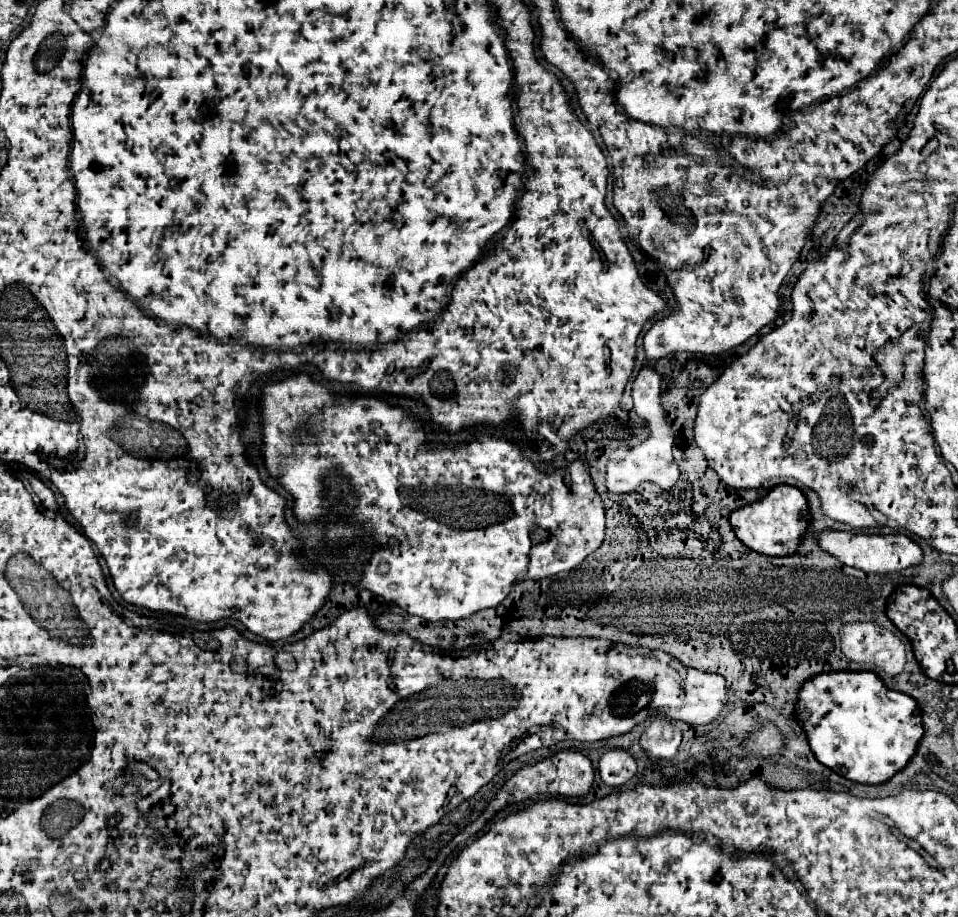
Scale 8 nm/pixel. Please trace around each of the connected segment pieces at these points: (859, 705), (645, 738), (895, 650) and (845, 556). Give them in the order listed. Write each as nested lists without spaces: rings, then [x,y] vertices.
[[[829,672],[829,674],[819,674],[819,676],[815,676],[815,678],[811,678],[803,684],[803,688],[799,692],[797,708],[809,710],[809,718],[803,722],[803,726],[805,726],[805,732],[809,736],[809,746],[811,746],[815,758],[821,764],[825,764],[827,768],[831,768],[833,772],[837,772],[839,776],[845,776],[845,778],[849,778],[853,782],[861,782],[861,784],[883,784],[883,782],[891,780],[899,770],[903,770],[907,766],[907,762],[911,762],[911,758],[915,756],[915,750],[919,746],[919,738],[923,738],[923,722],[921,722],[921,714],[919,714],[919,704],[911,696],[887,688],[885,682],[875,672]]]
[[[657,718],[645,728],[639,744],[651,758],[673,760],[681,744],[681,730],[675,726],[675,722]]]
[[[873,622],[843,626],[841,650],[849,660],[875,664],[881,672],[887,674],[901,674],[905,668],[903,642],[893,632]]]
[[[825,530],[819,536],[821,550],[833,554],[839,558],[839,562],[861,568],[863,572],[871,574],[889,574],[889,572],[901,572],[905,568],[917,566],[923,558],[923,550],[917,542],[907,538],[905,534],[851,534],[851,532],[833,532]]]

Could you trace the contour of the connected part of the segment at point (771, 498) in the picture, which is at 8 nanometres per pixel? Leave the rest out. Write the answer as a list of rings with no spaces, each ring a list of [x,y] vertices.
[[[775,486],[761,500],[739,508],[731,514],[731,526],[741,542],[745,542],[751,550],[767,556],[787,556],[795,554],[803,534],[807,532],[807,520],[811,518],[807,496],[795,486]]]

